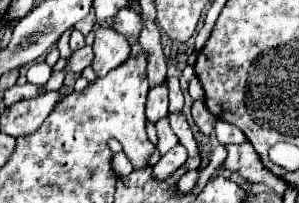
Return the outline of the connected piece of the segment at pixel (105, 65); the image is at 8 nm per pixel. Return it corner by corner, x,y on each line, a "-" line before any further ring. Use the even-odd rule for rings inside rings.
99,29
95,35
95,43
93,43
93,71
97,75
107,75
109,71
113,71
115,67
119,67
121,63
127,61
129,57
129,43
127,39
121,39
121,35
113,29

